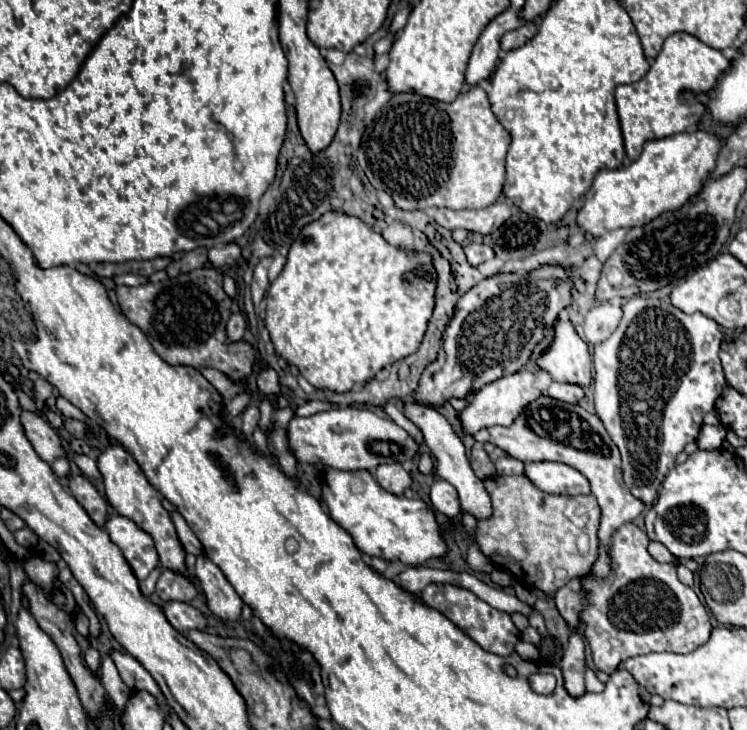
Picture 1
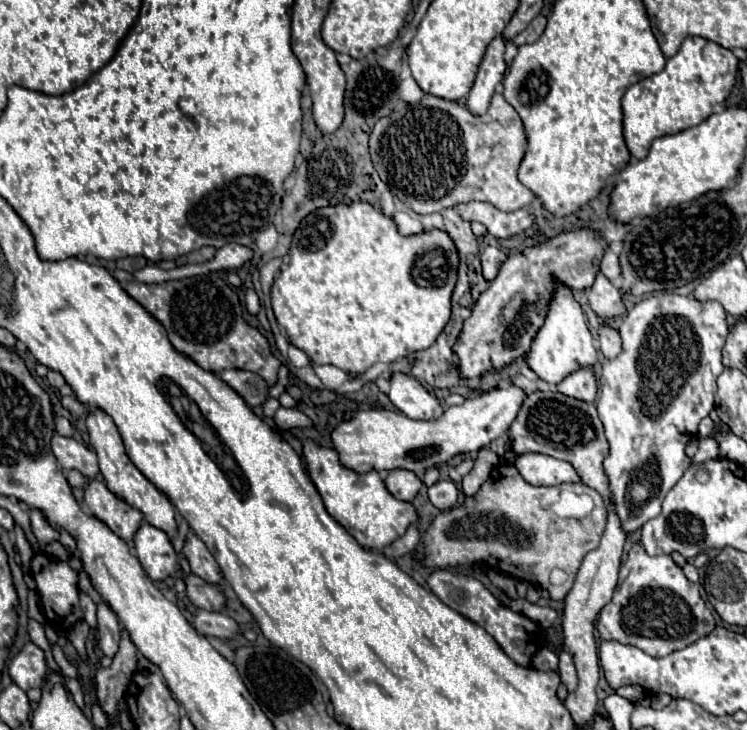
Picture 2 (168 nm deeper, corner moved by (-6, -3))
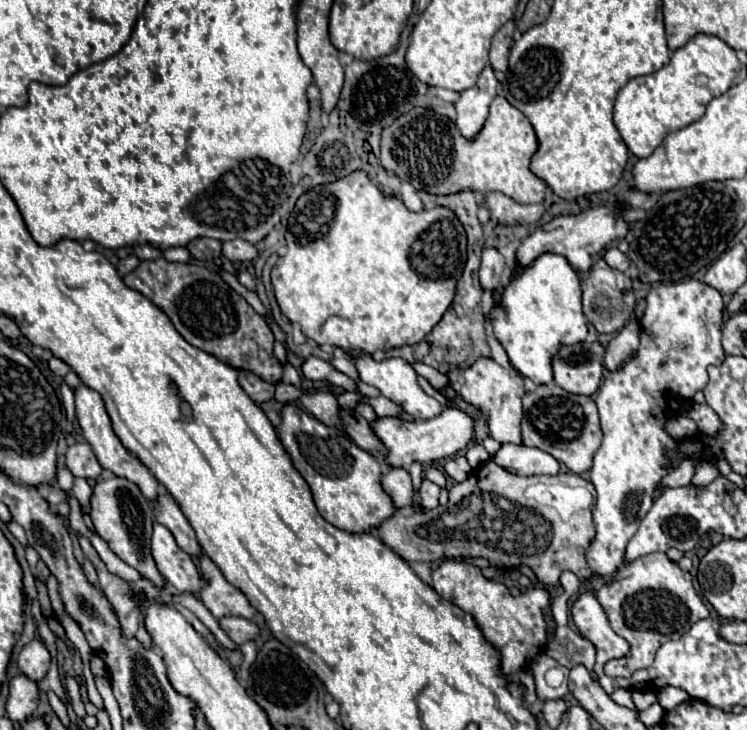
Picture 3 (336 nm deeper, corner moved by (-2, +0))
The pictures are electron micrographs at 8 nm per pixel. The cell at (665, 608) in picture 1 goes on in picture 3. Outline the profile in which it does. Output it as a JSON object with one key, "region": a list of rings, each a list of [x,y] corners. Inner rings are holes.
{"region":[[[650,553],[618,569],[612,581],[598,589],[598,601],[606,609],[612,629],[630,645],[626,657],[610,661],[610,677],[630,677],[634,671],[650,667],[660,645],[682,637],[696,621],[708,617],[708,609],[698,597],[690,573],[682,571],[666,553]]]}

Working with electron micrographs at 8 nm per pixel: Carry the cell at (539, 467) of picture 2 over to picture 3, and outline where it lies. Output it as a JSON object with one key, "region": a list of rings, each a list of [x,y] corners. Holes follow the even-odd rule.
{"region":[[[514,443],[502,445],[492,461],[514,475],[556,475],[560,469],[558,461],[550,457],[550,453]]]}

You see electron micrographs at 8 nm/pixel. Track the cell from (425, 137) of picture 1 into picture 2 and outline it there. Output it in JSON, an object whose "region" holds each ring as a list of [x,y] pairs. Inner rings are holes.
{"region":[[[500,92],[492,96],[492,102],[482,116],[474,116],[458,102],[426,94],[416,106],[394,110],[390,116],[378,120],[370,132],[370,156],[378,176],[388,184],[392,194],[408,204],[416,214],[432,214],[474,200],[490,202],[498,210],[520,210],[524,204],[534,200],[534,194],[516,178],[518,164],[524,158],[524,144],[526,134],[522,120]]]}

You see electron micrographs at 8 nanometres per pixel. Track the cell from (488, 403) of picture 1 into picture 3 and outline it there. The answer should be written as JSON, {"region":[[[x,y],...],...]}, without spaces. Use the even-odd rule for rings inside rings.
{"region":[[[444,409],[438,417],[426,419],[426,421],[404,421],[400,417],[380,417],[376,423],[372,423],[374,433],[380,437],[380,441],[388,449],[388,457],[384,459],[390,467],[404,467],[408,469],[414,461],[426,463],[426,461],[438,461],[442,457],[450,457],[458,451],[462,451],[474,431],[474,421],[466,411],[460,409]]]}

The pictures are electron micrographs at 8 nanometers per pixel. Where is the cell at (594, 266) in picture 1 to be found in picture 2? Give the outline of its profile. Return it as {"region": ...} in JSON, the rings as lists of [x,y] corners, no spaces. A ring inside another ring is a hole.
{"region":[[[608,248],[602,256],[602,262],[600,262],[600,272],[616,286],[620,288],[622,286],[622,274],[620,274],[620,264],[618,264],[618,256]]]}

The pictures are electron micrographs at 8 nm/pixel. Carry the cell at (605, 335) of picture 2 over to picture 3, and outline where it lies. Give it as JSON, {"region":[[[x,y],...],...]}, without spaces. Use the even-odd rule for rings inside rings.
{"region":[[[632,319],[624,329],[620,329],[614,335],[610,345],[606,347],[604,367],[608,371],[620,369],[626,361],[630,361],[630,357],[634,357],[636,351],[638,351],[638,321]]]}

